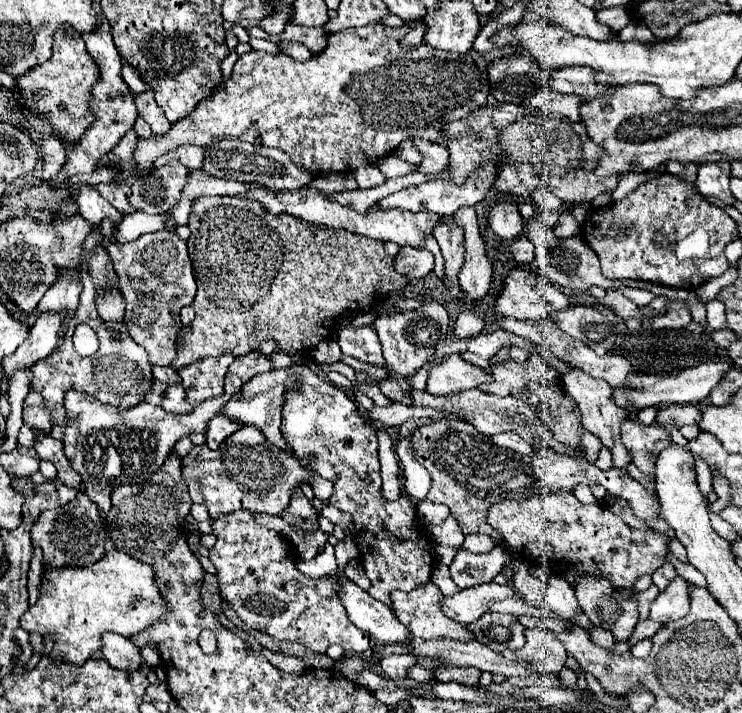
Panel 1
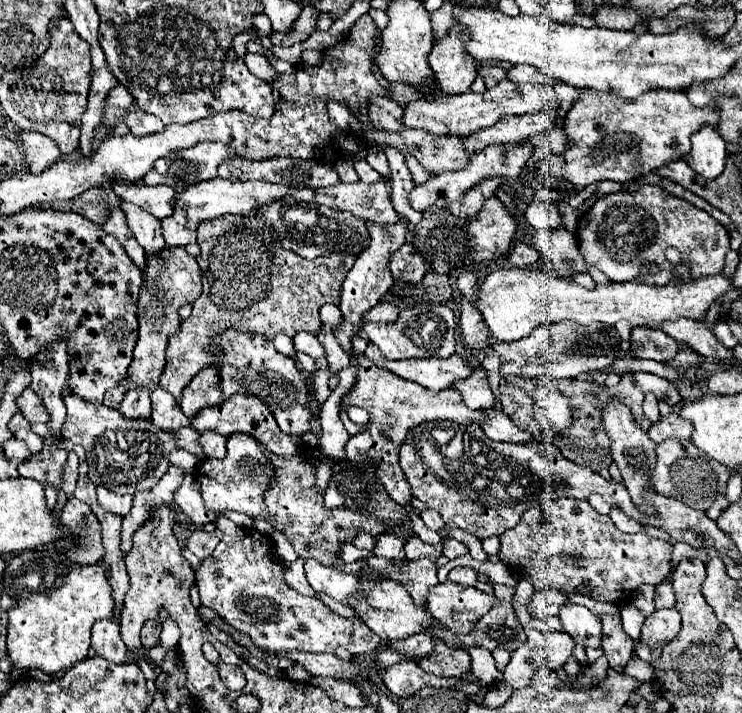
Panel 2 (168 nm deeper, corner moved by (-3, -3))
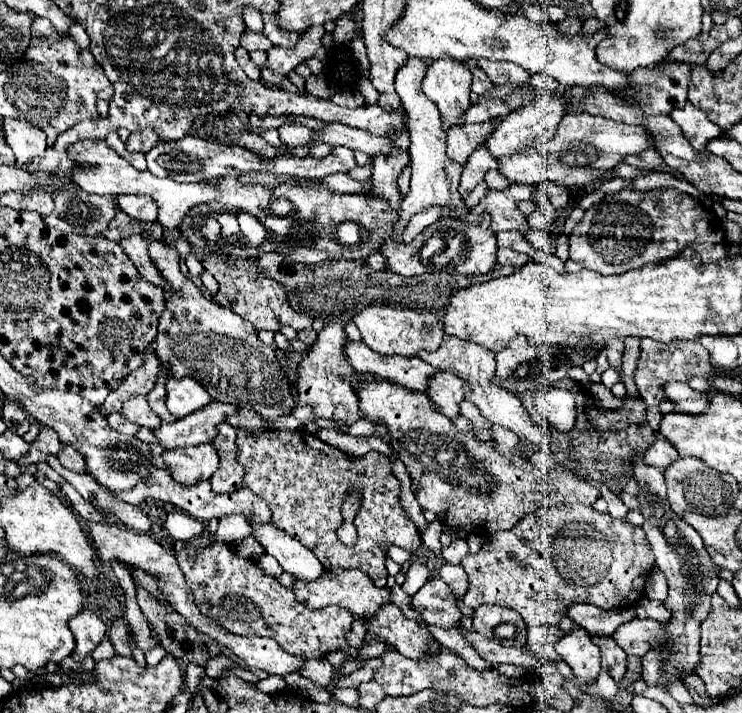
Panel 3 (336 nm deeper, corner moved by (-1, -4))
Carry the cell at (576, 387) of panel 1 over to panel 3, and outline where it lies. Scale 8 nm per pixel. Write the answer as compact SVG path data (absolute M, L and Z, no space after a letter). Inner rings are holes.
M635 454L633 462L635 462L633 476L639 484L639 492L635 498L639 500L639 512L645 516L643 530L655 554L657 568L665 572L665 578L669 580L669 596L665 600L665 606L673 612L673 618L667 622L669 634L673 636L673 640L669 640L669 646L673 648L663 648L663 650L677 652L677 658L661 652L649 652L647 656L641 658L643 680L649 686L653 686L653 684L667 684L669 676L691 672L699 662L699 622L709 614L711 594L717 590L719 576L715 574L715 564L711 556L703 548L701 536L669 508L669 502L665 498L663 472L655 466L649 466L643 454Z

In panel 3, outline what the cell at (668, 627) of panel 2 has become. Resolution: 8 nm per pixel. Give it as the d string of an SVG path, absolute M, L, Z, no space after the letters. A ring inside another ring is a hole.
M633 618L615 630L615 640L627 654L645 656L649 650L661 650L669 640L669 632L659 620Z

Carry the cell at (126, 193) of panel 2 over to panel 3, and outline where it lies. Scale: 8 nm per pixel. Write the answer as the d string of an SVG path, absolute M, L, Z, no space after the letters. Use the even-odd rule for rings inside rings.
M119 194L117 196L117 206L137 218L137 220L143 220L143 222L157 222L157 202L155 200L149 200L149 196L129 196L129 194Z

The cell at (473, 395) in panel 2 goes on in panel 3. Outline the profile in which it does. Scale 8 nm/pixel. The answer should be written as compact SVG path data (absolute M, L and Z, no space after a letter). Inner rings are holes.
M439 370L435 376L431 376L427 390L429 390L429 398L439 406L439 410L445 416L455 418L459 416L461 402L471 392L471 386L459 376L455 376L453 372Z

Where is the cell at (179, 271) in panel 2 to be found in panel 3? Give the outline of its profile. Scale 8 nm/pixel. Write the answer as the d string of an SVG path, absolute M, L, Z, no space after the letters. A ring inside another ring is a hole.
M153 346L145 348L143 364L121 380L121 384L99 406L101 412L105 412L105 416L109 416L113 412L119 412L129 398L147 396L151 392L151 388L155 386L155 380L157 380L157 374L159 374L159 366L161 364L159 364L159 358L157 358Z

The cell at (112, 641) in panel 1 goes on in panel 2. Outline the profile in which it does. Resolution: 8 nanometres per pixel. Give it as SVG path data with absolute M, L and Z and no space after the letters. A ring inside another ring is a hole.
M95 621L95 627L91 629L91 647L111 663L127 661L127 647L123 647L119 625L115 621Z

